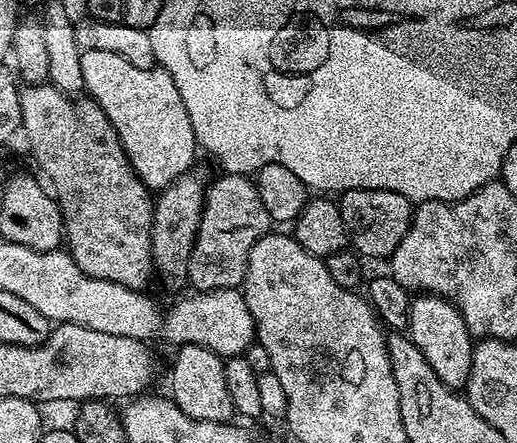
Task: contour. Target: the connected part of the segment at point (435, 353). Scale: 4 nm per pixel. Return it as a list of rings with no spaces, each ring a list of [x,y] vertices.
[[[419,293],[410,304],[410,324],[408,336],[424,352],[424,360],[432,364],[432,372],[444,380],[444,384],[451,390],[461,391],[466,385],[472,356],[474,355],[474,342],[472,335],[464,324],[464,316],[446,298],[440,294]]]

